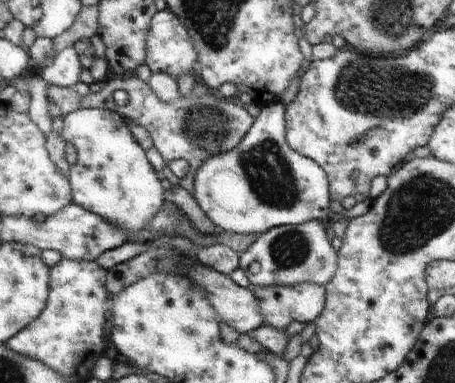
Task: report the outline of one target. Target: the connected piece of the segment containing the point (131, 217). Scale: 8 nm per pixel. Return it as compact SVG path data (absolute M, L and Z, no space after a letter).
M79 109L65 117L62 134L66 141L76 146L79 153L79 162L72 165L70 177L75 203L134 234L148 229L167 201L167 190L162 187L162 180L158 178L157 170L149 160L148 152L134 137L130 122L112 110Z

